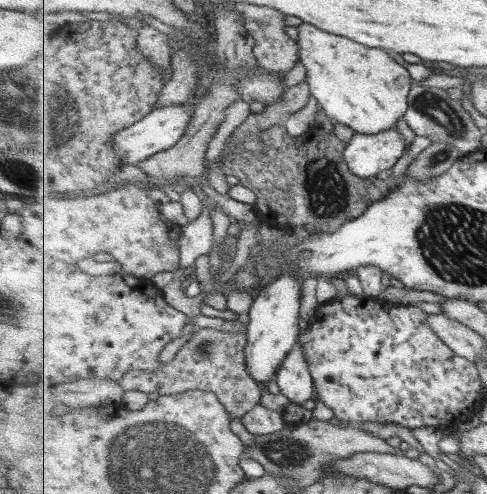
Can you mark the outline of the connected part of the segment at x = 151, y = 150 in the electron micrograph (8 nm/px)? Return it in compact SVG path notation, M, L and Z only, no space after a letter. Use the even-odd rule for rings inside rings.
M184 103L155 108L138 123L117 133L113 150L122 160L123 164L135 165L143 162L143 160L147 160L147 158L154 154L177 146L181 137L185 136L187 131L189 131L189 125L191 125L191 121L195 118L194 109L195 103L191 105Z

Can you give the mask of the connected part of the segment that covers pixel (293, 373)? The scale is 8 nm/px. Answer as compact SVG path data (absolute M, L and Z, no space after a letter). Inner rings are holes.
M300 338L285 362L281 363L280 370L275 374L280 392L290 402L303 404L313 394L314 378L305 356L304 346Z

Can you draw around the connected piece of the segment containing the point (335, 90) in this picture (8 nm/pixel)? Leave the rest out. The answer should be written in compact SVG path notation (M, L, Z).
M305 22L298 26L300 60L306 68L306 81L310 94L320 103L326 116L355 133L377 134L396 128L398 120L405 119L411 107L408 96L414 87L412 73L399 62L393 60L393 53L383 48L370 48L345 36L337 36L322 28Z

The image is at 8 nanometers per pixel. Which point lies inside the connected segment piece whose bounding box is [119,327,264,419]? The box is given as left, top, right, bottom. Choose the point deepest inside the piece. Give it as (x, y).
(211, 360)

